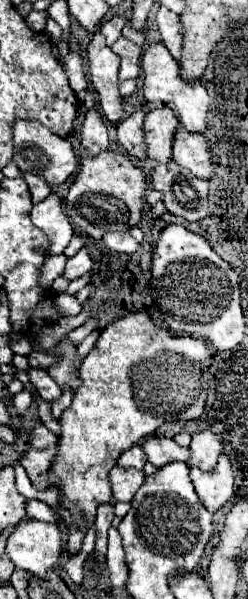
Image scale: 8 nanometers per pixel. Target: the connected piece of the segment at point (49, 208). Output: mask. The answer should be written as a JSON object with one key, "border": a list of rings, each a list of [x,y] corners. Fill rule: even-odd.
{"border":[[[50,193],[44,201],[32,207],[32,223],[50,237],[52,245],[48,249],[48,255],[60,255],[74,235],[72,225],[64,215],[60,197],[56,193]]]}

